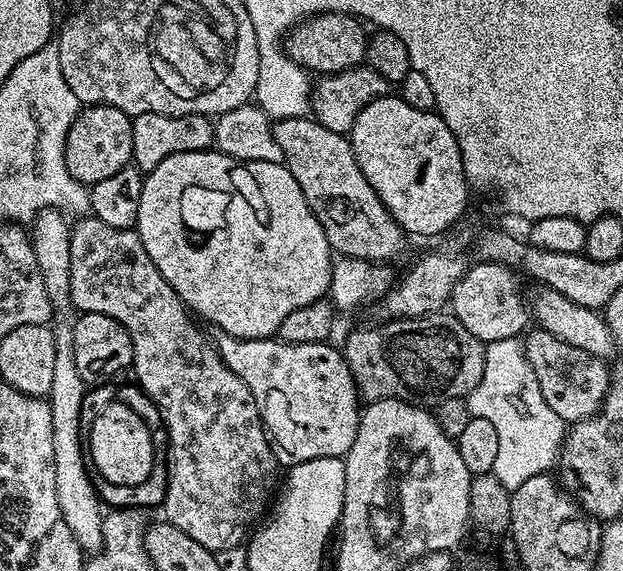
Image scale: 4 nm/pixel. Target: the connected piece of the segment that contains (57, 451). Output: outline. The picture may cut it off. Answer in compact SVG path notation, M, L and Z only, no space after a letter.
M58 319L52 327L54 378L50 385L50 393L46 396L50 421L54 425L54 486L58 489L58 509L62 509L62 517L70 533L74 533L78 545L85 553L95 553L100 550L103 543L102 527L105 512L100 511L102 500L92 484L90 467L86 462L86 447L80 437L80 418L86 384L82 381L82 373L78 373L78 365L74 365L72 323L69 320Z

